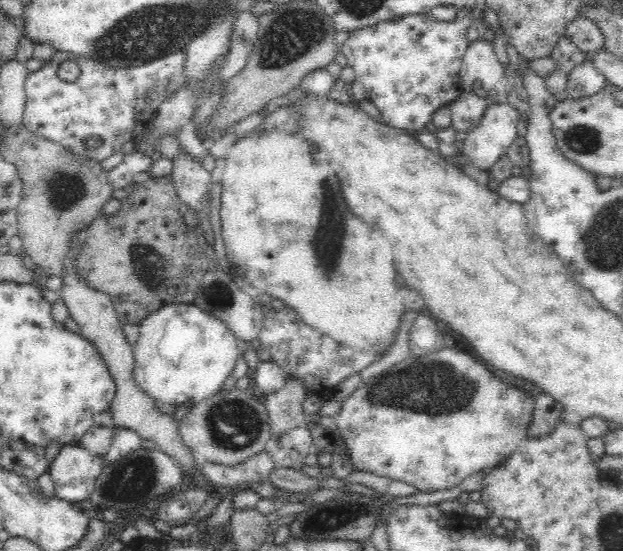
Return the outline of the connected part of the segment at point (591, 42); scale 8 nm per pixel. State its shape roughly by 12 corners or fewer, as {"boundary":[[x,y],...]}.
{"boundary":[[576,17],[566,35],[592,63],[605,39],[586,17]]}

